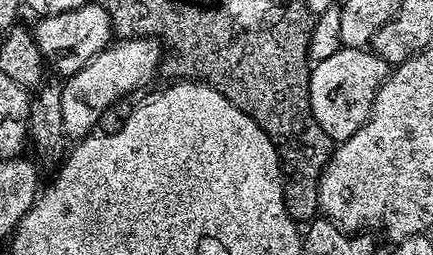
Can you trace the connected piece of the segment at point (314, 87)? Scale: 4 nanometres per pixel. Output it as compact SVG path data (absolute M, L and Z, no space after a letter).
M341 47L329 57L317 60L310 69L308 98L314 119L318 119L322 131L333 139L343 139L353 134L367 120L372 97L385 75L385 62L364 47Z

